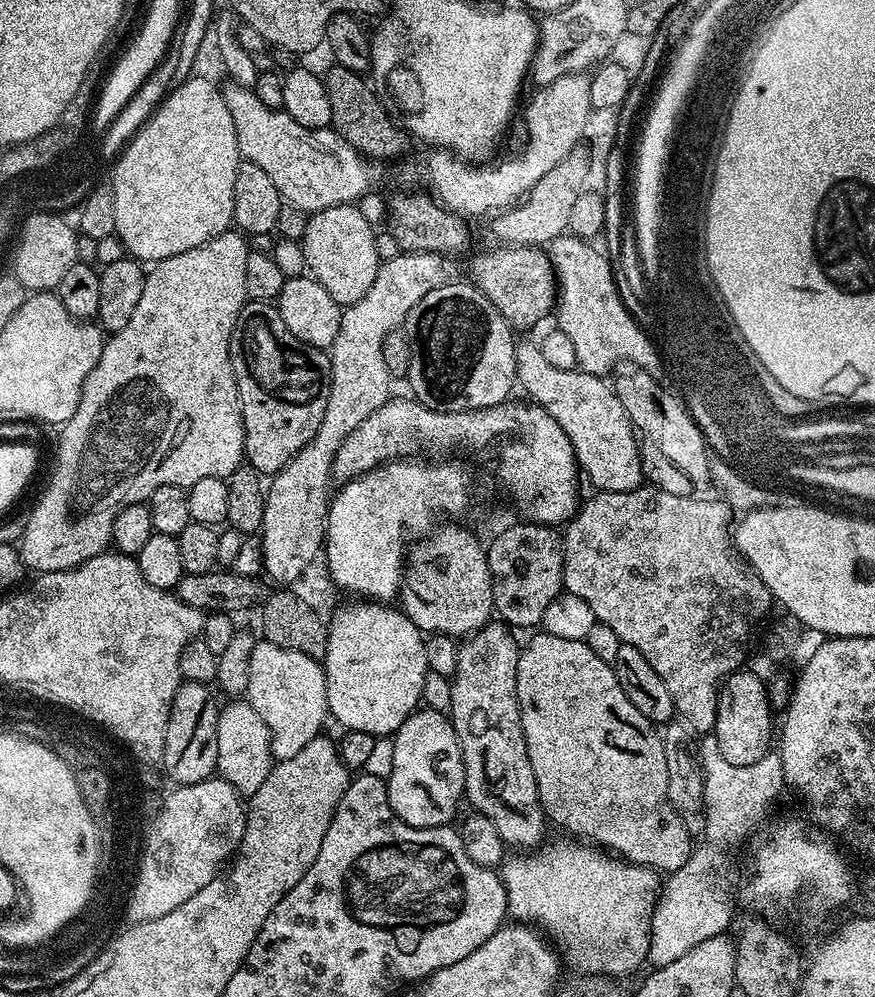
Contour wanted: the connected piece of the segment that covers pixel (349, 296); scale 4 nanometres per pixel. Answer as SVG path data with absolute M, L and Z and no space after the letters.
M355 203L335 204L321 212L311 213L302 241L305 269L341 306L358 302L358 298L370 290L382 263L378 250L374 250L374 227L356 207Z

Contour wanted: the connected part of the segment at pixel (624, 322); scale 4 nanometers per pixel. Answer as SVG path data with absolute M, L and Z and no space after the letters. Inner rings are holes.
M565 234L547 245L548 259L558 285L558 303L554 309L559 331L574 342L579 371L607 377L616 360L633 360L633 365L648 370L658 360L658 349L644 328L624 305L616 280L612 277L609 257L598 254L589 241Z

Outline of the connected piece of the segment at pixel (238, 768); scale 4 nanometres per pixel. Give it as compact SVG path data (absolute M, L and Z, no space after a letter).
M236 698L228 705L219 709L220 717L218 718L218 762L216 763L216 772L219 779L230 782L230 786L234 786L240 792L241 796L251 798L258 790L258 786L262 786L262 782L266 782L266 774L270 774L273 766L272 758L272 735L268 732L266 722L262 722L262 718L258 718L258 710L254 710L251 704L243 699Z

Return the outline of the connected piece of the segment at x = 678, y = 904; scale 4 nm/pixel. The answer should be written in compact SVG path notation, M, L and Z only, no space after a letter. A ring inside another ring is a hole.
M769 750L754 766L730 766L726 758L712 754L709 760L702 764L704 770L704 805L706 806L706 830L702 833L704 840L693 847L686 866L671 873L663 885L660 898L656 902L656 909L652 915L652 929L650 930L650 950L648 960L655 967L661 968L682 954L690 954L694 946L706 942L715 936L723 936L732 924L732 880L728 871L732 868L732 855L740 848L740 843L756 828L756 823L764 816L768 808L768 800L772 800L780 791L785 791L784 771L779 751Z

